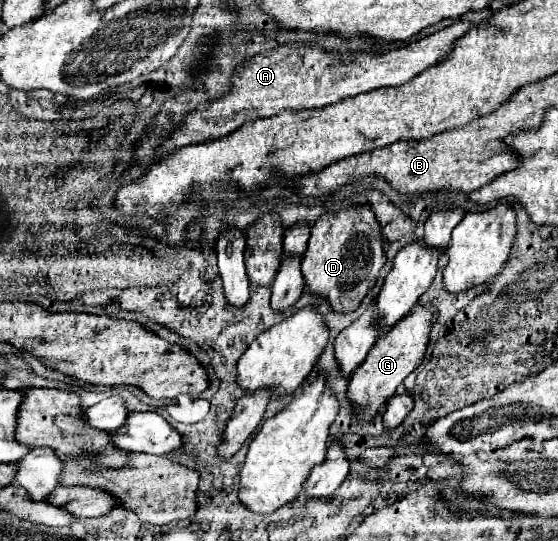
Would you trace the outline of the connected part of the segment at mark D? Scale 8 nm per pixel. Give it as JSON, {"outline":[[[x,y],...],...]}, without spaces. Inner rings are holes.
{"outline":[[[357,206],[337,214],[325,212],[311,226],[311,238],[301,258],[307,290],[317,298],[325,298],[337,314],[357,310],[361,300],[375,286],[379,270],[385,264],[383,244],[381,226],[369,206]]]}

